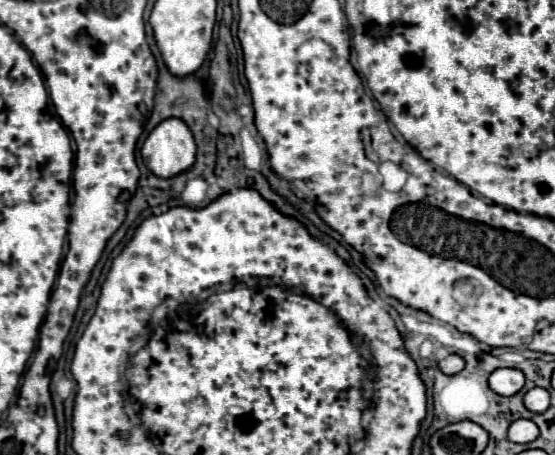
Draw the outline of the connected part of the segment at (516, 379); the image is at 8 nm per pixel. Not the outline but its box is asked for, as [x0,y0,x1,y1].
[490,368,524,396]

